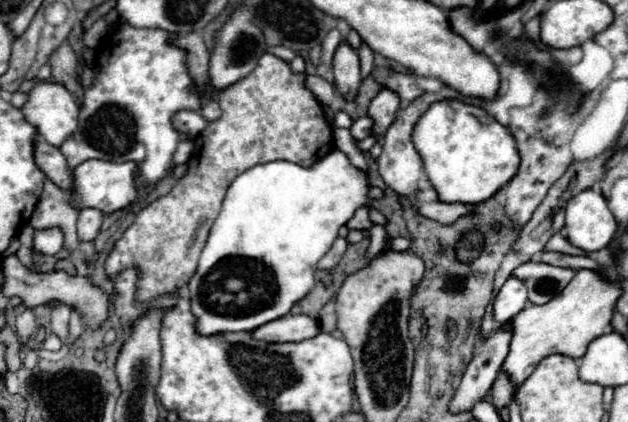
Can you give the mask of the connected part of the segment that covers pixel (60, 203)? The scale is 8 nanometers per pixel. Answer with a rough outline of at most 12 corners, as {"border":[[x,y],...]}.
{"border":[[52,180],[30,218],[34,230],[58,226],[64,246],[78,244],[78,210]]}

